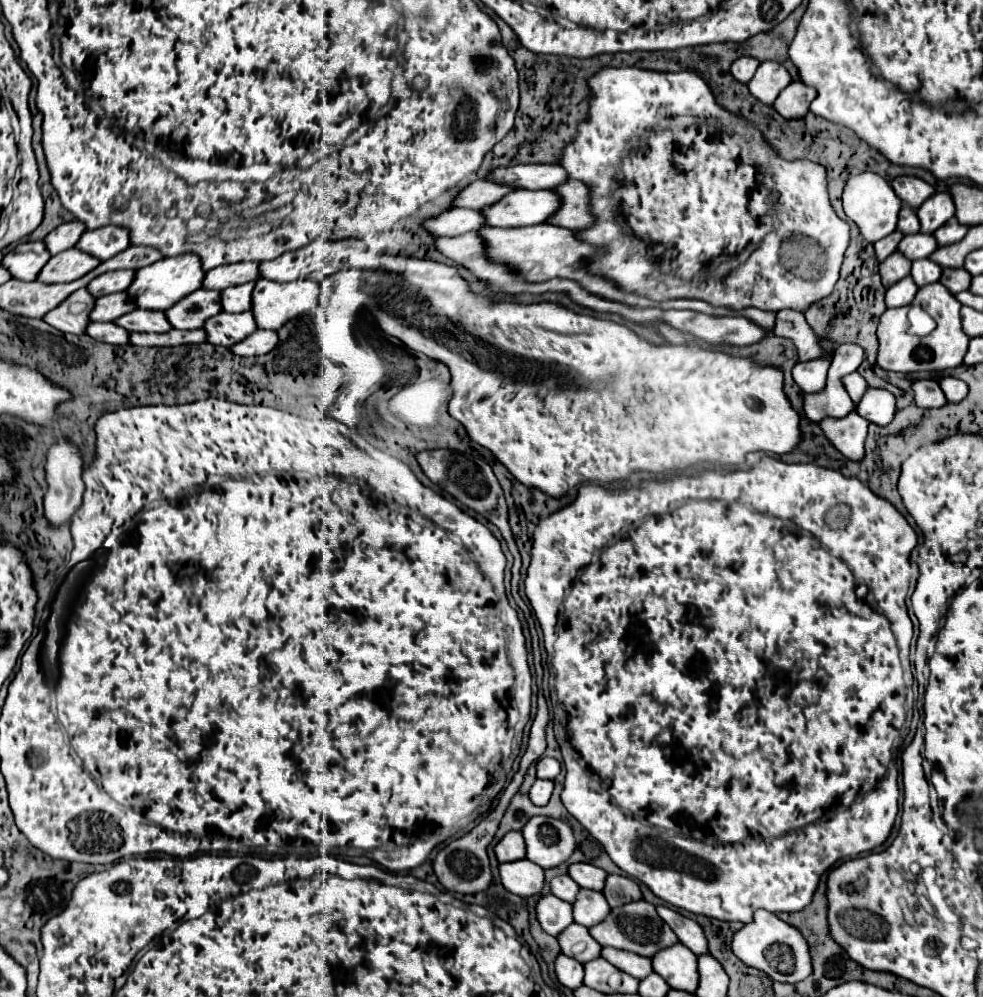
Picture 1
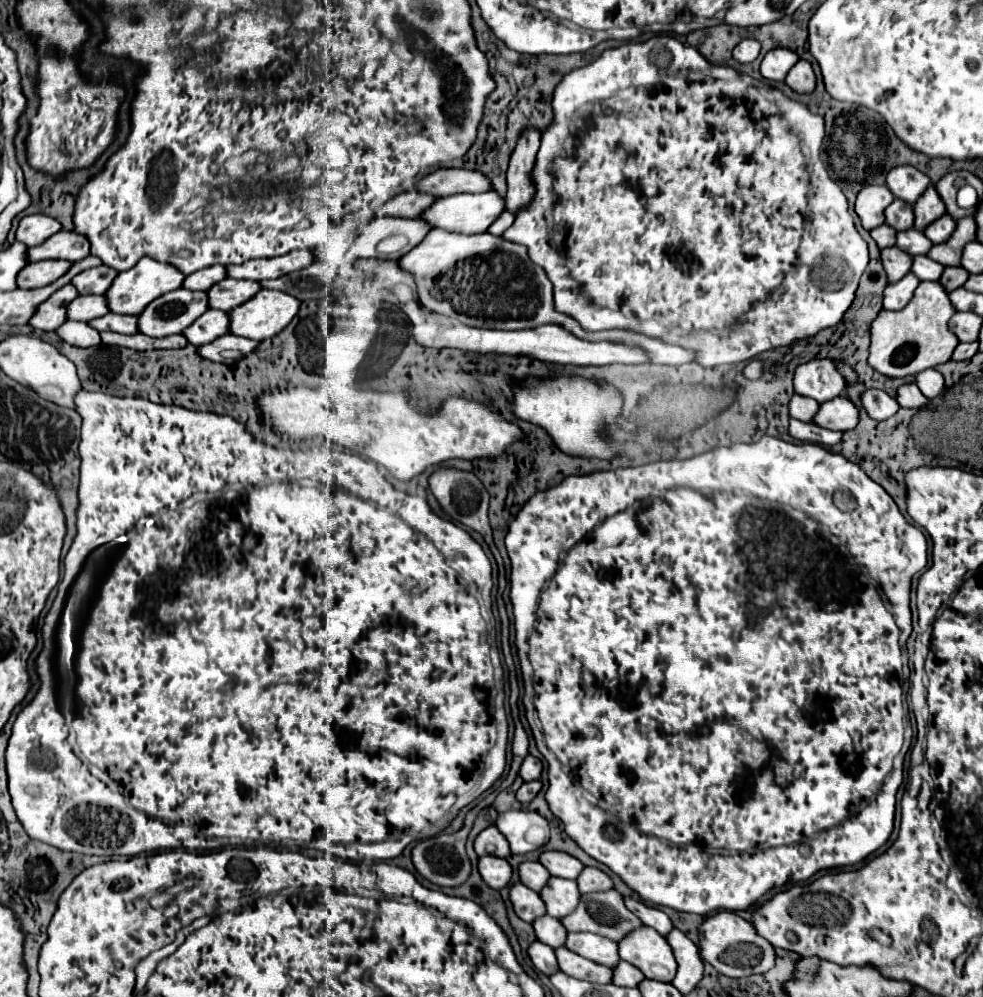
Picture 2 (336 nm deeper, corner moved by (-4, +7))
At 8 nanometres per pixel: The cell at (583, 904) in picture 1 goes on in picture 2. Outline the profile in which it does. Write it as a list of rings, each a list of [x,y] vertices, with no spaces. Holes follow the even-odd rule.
[[[550,877],[550,883],[540,891],[540,895],[546,903],[548,915],[556,919],[570,915],[578,907],[578,901],[582,897],[576,881],[566,881],[560,877]]]

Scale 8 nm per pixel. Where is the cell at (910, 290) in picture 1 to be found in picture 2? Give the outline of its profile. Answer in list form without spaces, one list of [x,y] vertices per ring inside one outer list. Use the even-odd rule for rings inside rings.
[[[908,273],[898,283],[890,283],[884,289],[884,309],[898,311],[898,309],[906,307],[908,301],[912,299],[912,295],[914,295],[914,289],[918,287],[918,283],[920,281],[914,277],[914,273]]]

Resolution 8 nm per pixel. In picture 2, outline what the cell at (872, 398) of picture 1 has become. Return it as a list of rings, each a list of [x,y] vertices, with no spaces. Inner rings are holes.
[[[846,395],[822,403],[818,415],[814,417],[816,425],[834,431],[850,431],[858,425],[858,421],[860,421],[860,411]]]

